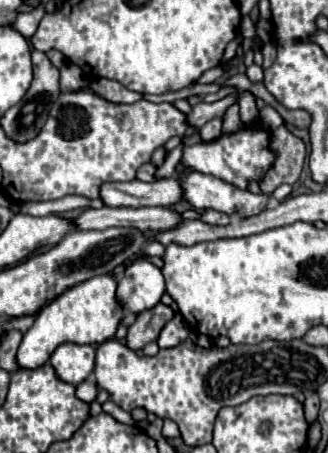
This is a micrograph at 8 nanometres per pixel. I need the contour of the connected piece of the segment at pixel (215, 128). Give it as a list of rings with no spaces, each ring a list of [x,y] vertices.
[[[212,118],[210,122],[206,122],[206,124],[200,128],[200,136],[202,136],[204,142],[216,140],[220,134],[222,134],[222,118]]]

